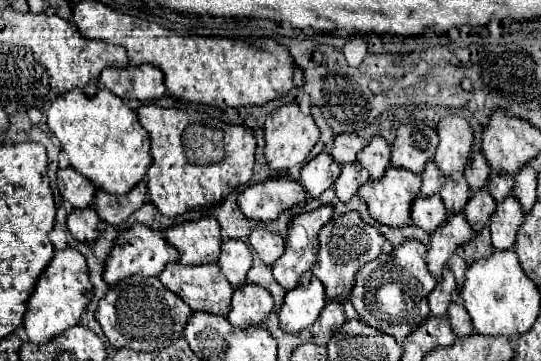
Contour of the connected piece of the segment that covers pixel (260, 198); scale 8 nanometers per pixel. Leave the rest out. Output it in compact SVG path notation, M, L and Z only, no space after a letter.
M272 178L254 186L248 186L238 194L238 206L250 220L270 222L282 212L306 202L306 190L302 184L288 178Z

